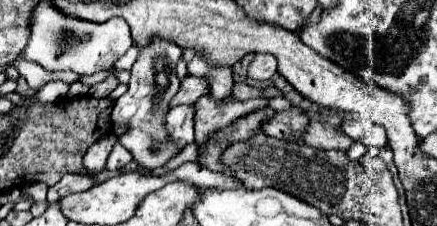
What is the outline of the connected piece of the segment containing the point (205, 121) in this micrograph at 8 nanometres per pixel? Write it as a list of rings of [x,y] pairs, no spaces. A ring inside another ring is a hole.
[[[210,93],[202,95],[200,101],[194,101],[194,117],[196,117],[196,143],[204,143],[218,129],[236,121],[242,115],[248,115],[260,107],[266,107],[266,99],[248,99],[238,101],[234,97],[214,101]]]

